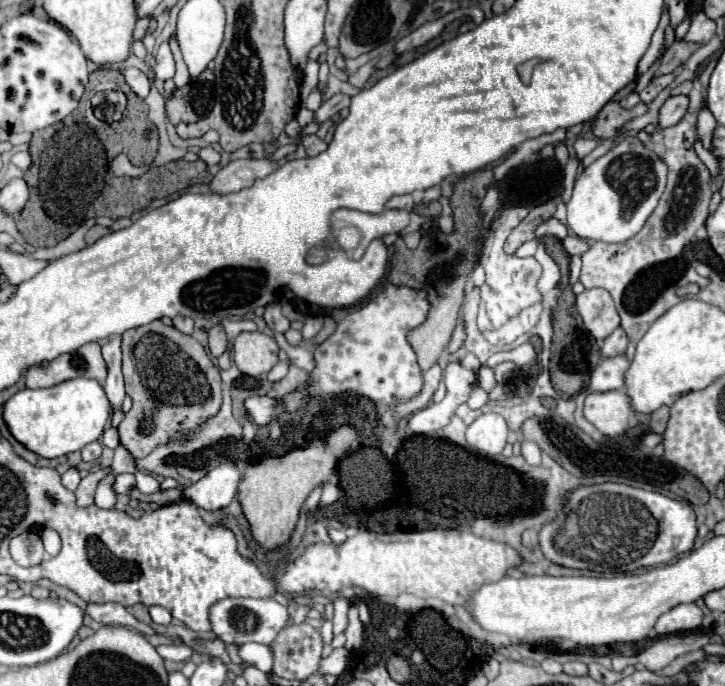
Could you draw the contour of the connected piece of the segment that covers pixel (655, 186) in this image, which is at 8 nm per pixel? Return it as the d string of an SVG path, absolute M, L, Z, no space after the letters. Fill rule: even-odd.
M626 136L578 176L568 202L568 226L580 238L600 242L630 240L654 212L666 188L666 174L666 164L652 150L648 150L636 136Z

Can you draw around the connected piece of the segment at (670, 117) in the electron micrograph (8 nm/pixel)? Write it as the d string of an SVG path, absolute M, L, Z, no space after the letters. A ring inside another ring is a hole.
M670 96L664 106L660 108L660 120L658 120L658 128L668 128L674 126L688 110L688 96Z

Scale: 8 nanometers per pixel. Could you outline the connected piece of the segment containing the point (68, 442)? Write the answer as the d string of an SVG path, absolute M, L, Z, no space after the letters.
M72 378L52 388L20 390L4 404L4 420L18 442L44 458L58 458L82 450L100 438L112 414L112 406L98 380Z

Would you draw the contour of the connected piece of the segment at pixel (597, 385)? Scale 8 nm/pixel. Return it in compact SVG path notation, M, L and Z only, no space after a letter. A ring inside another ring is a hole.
M614 356L602 360L590 376L590 390L592 392L608 392L608 390L622 390L624 388L624 374L630 362L624 356Z

